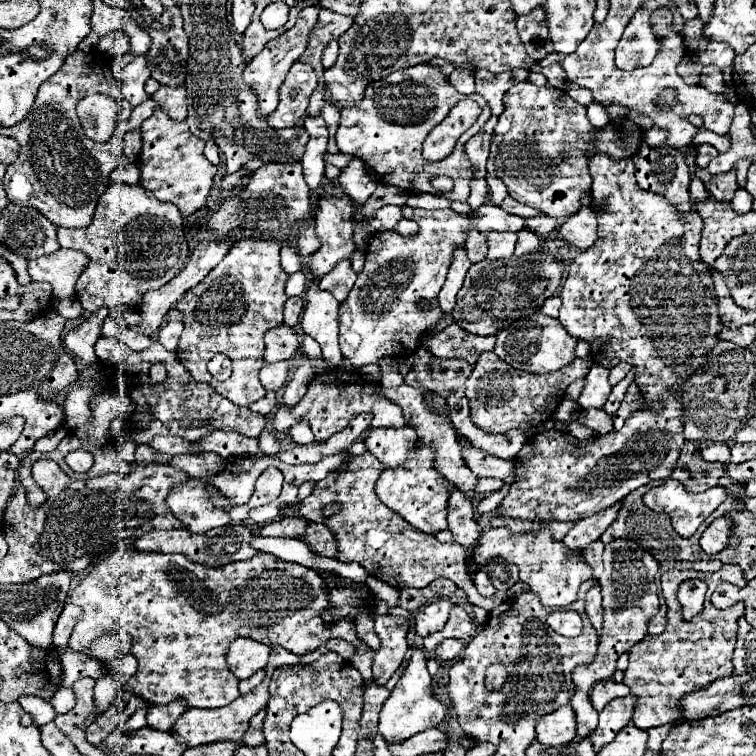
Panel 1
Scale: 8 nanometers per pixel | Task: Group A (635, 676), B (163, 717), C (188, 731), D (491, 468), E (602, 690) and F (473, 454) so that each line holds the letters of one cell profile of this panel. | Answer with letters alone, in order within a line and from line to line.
A
B
C
D F
E

